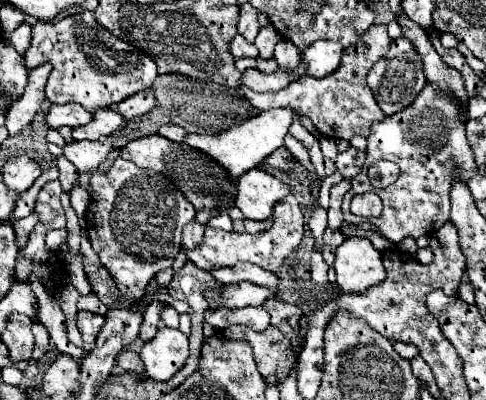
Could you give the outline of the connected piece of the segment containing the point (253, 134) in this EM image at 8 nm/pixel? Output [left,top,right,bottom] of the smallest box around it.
[185,109,293,181]

